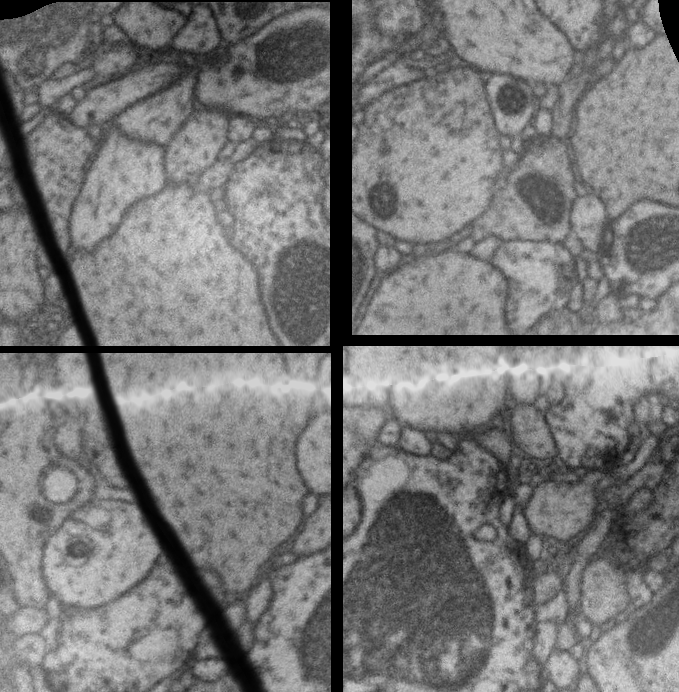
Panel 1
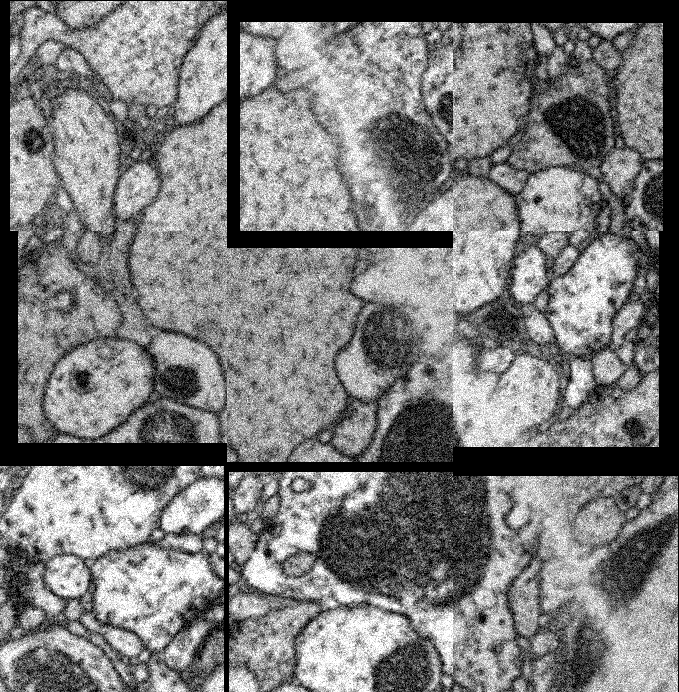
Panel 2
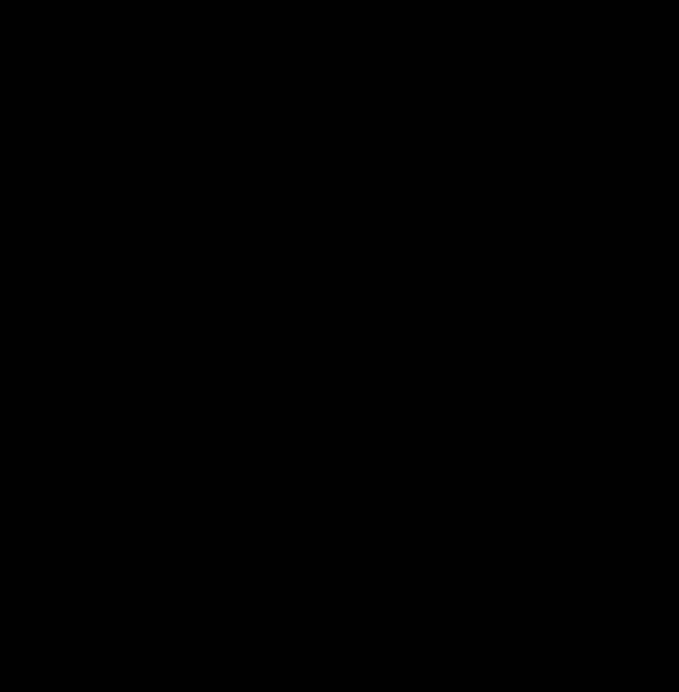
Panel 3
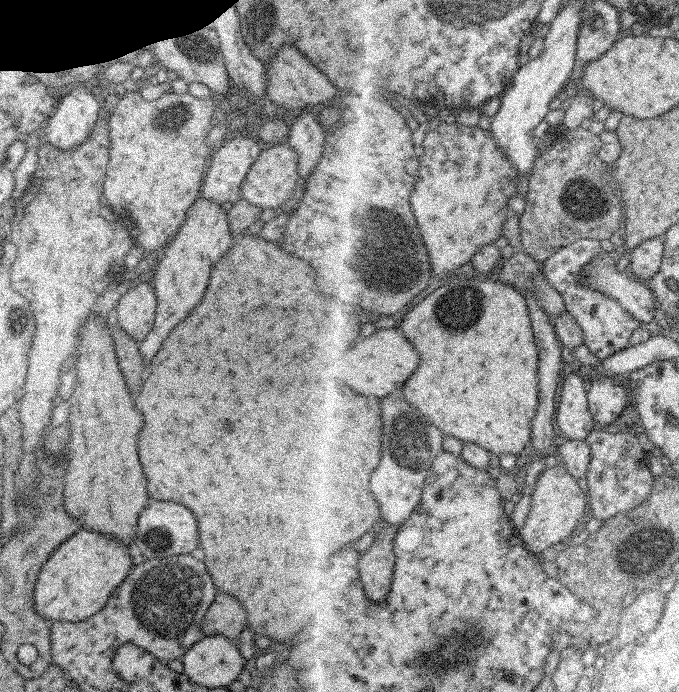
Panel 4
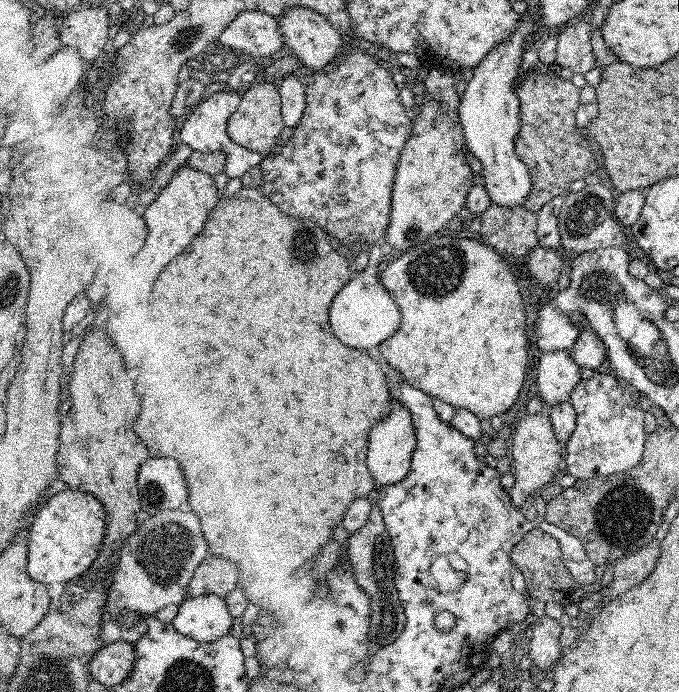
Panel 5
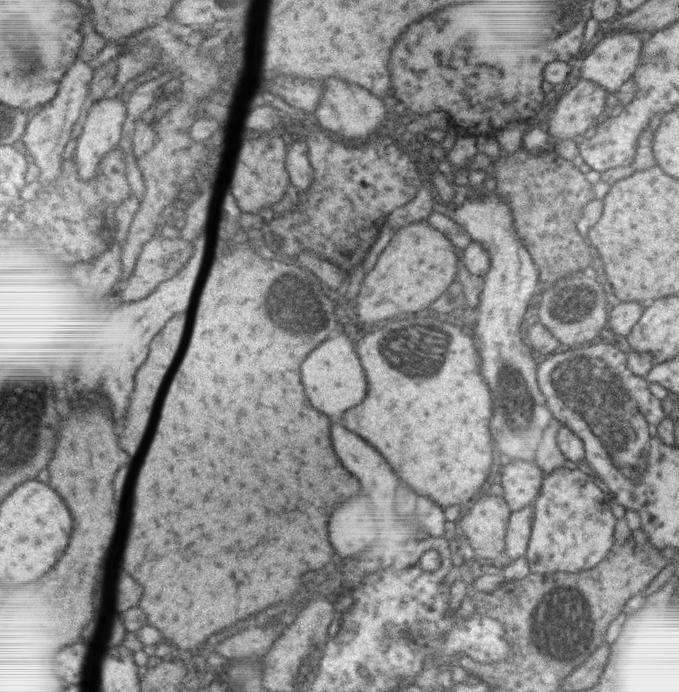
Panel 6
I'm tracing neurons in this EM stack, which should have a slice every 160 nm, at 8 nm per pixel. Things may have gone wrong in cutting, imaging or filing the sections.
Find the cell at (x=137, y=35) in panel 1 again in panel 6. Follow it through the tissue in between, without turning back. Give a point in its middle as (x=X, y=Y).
(x=347, y=110)

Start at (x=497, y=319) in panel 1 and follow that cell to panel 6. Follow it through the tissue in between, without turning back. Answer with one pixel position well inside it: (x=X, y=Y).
(x=427, y=412)

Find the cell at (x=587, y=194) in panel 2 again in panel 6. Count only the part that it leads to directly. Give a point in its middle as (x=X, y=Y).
(x=592, y=392)

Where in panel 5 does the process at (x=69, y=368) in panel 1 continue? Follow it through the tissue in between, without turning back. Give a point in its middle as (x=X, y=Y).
(x=127, y=234)

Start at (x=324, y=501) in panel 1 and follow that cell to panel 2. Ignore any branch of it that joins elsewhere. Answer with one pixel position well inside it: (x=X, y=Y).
(x=351, y=436)

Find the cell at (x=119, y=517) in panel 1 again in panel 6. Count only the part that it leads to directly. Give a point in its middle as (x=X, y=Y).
(x=30, y=531)

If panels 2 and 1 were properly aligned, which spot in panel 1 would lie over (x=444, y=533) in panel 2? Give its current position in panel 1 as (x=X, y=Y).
(x=440, y=628)

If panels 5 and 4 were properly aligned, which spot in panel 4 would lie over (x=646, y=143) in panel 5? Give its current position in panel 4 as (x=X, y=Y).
(x=659, y=192)

